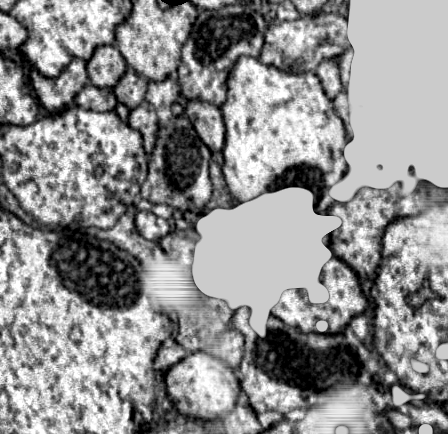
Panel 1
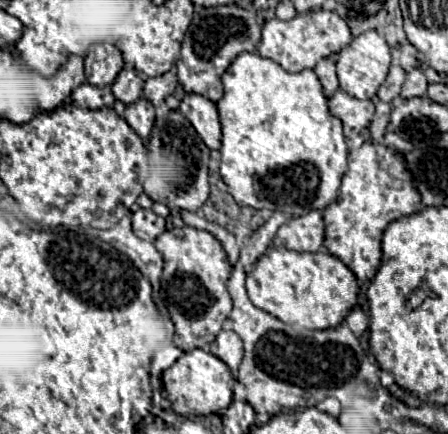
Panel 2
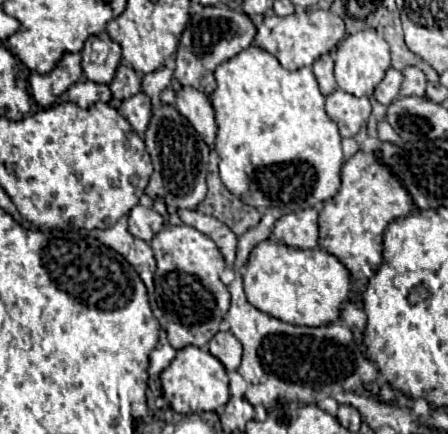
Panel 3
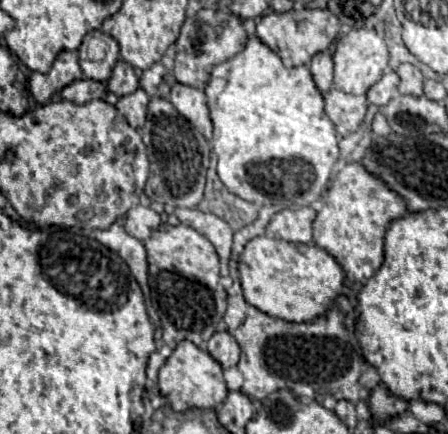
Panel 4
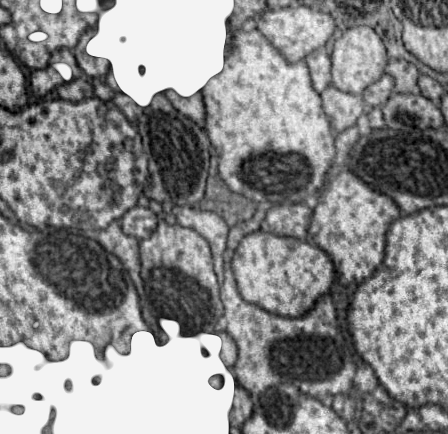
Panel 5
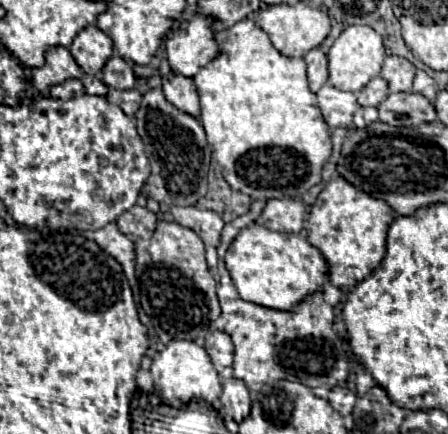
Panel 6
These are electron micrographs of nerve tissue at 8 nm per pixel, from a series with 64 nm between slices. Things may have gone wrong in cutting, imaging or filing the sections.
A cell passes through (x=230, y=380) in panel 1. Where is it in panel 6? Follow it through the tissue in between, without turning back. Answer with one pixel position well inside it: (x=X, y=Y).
(x=183, y=372)

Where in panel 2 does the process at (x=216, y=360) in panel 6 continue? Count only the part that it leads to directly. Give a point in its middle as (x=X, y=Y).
(x=228, y=347)

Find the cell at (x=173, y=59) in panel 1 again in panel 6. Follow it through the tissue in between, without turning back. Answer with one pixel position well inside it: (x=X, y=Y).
(x=137, y=21)

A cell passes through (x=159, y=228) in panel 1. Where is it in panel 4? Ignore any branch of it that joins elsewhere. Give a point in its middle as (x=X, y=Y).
(x=142, y=221)

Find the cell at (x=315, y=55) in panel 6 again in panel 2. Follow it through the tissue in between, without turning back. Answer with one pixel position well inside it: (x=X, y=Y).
(x=326, y=71)

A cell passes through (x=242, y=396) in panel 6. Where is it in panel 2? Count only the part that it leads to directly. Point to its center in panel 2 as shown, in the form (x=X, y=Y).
(x=238, y=420)

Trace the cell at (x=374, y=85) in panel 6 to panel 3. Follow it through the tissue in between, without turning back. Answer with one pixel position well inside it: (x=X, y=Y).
(x=386, y=93)

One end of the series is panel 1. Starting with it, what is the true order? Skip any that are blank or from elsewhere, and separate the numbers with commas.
1, 2, 3, 4, 5, 6

